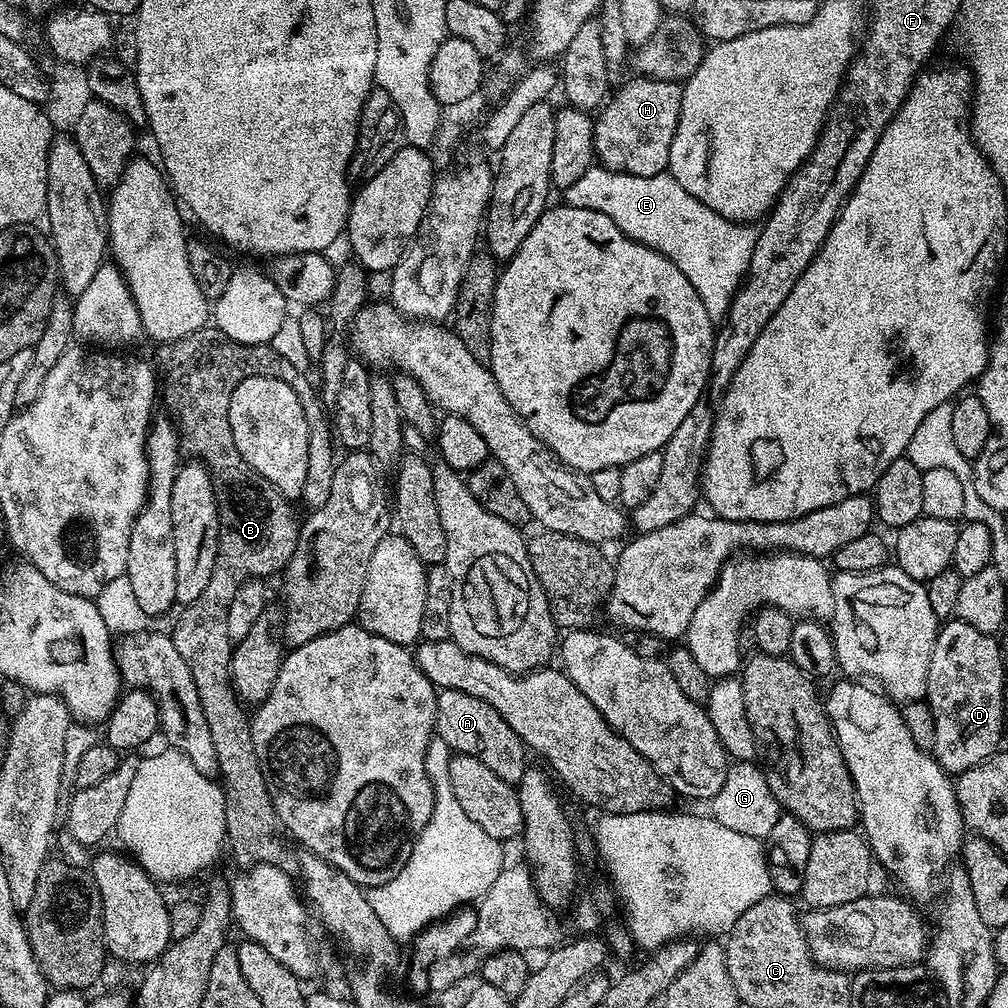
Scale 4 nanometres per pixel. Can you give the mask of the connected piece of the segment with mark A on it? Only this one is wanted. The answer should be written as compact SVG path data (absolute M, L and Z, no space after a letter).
M442 688L436 694L435 735L447 744L453 753L470 758L478 758L485 766L490 766L498 778L513 786L519 784L526 767L524 741L506 726L502 714L494 710L482 698L474 698L462 690Z

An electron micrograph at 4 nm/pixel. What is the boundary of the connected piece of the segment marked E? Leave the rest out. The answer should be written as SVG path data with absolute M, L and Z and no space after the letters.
M594 166L586 170L574 186L563 189L562 200L575 208L606 214L606 218L610 218L622 234L670 258L670 262L674 262L674 266L690 278L690 286L698 290L698 298L702 306L706 306L706 314L710 314L714 322L723 321L734 294L748 274L757 229L744 222L722 218L710 210L710 206L698 202L698 198L686 194L682 186L666 180L664 184L664 180L663 175L631 176Z

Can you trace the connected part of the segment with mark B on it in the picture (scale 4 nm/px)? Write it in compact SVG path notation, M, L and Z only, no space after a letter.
M205 326L197 330L194 334L190 334L186 338L181 340L175 340L173 344L163 345L159 349L160 351L160 364L164 367L164 376L162 372L162 388L163 394L162 398L168 402L168 408L172 413L170 413L171 419L176 425L176 430L180 434L180 446L181 449L189 457L195 458L201 462L206 462L208 465L208 472L212 475L212 483L216 485L216 508L220 511L220 541L218 542L218 558L214 562L214 574L210 574L210 586L206 586L206 590L202 590L200 597L195 600L192 604L185 604L179 609L180 617L176 620L176 625L170 628L170 635L174 646L178 650L178 654L182 654L182 662L186 662L186 666L190 666L190 674L194 678L194 686L198 686L198 698L200 699L200 705L202 706L202 714L206 714L206 726L210 726L210 738L214 741L214 754L216 755L216 766L218 769L219 779L222 781L222 787L224 789L224 805L226 806L226 830L224 835L226 837L227 847L230 849L232 847L232 856L234 859L240 863L239 867L241 869L247 870L253 868L255 864L269 864L270 866L278 866L278 870L287 872L289 874L299 873L300 870L300 858L299 855L294 851L291 852L288 849L289 841L285 839L282 835L282 825L278 814L276 813L276 807L272 801L272 795L268 789L268 783L266 778L262 774L262 766L258 762L258 754L254 754L254 738L252 737L252 722L249 713L246 711L245 705L242 703L239 696L236 694L236 687L232 684L232 650L234 647L234 642L229 638L228 631L226 630L226 614L228 613L228 607L230 602L234 598L234 594L238 594L238 590L245 582L248 580L255 580L257 578L269 578L279 573L286 565L290 562L290 558L294 554L296 549L296 543L300 537L300 524L298 520L292 517L292 512L290 509L289 501L284 499L284 495L279 492L266 478L262 478L258 473L252 471L252 467L248 465L242 458L242 454L238 454L238 446L234 446L234 434L230 434L230 394L234 394L234 386L238 386L238 382L242 382L242 378L250 378L251 376L269 376L270 378L278 378L282 382L286 382L294 390L294 394L298 394L298 398L304 402L304 417L308 423L308 469L306 470L306 482L304 483L304 495L302 497L303 503L306 502L309 505L309 509L315 510L320 508L326 502L326 498L330 498L330 490L334 486L334 474L336 473L336 465L338 463L338 453L337 445L334 443L334 430L330 425L330 416L328 416L324 411L326 411L325 405L322 403L321 397L317 395L318 388L315 383L312 384L307 379L309 378L305 373L299 372L294 365L290 362L286 362L286 358L282 358L282 354L278 354L278 350L274 350L271 344L243 344L242 342L234 342L234 338L230 338L226 334L222 334L220 329L215 326Z

